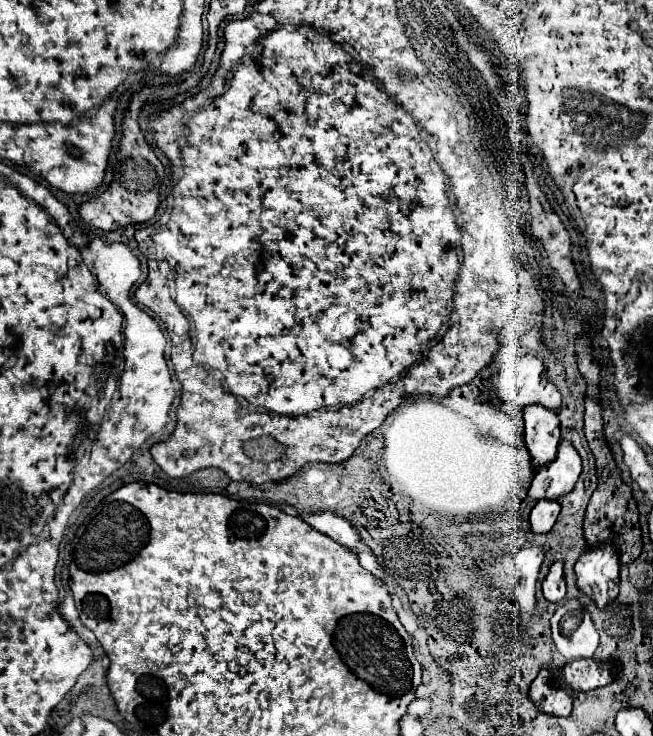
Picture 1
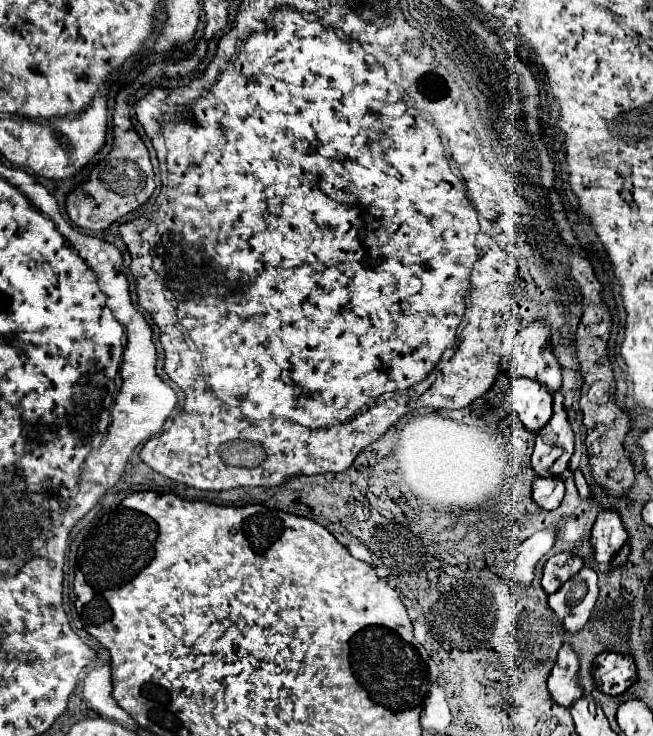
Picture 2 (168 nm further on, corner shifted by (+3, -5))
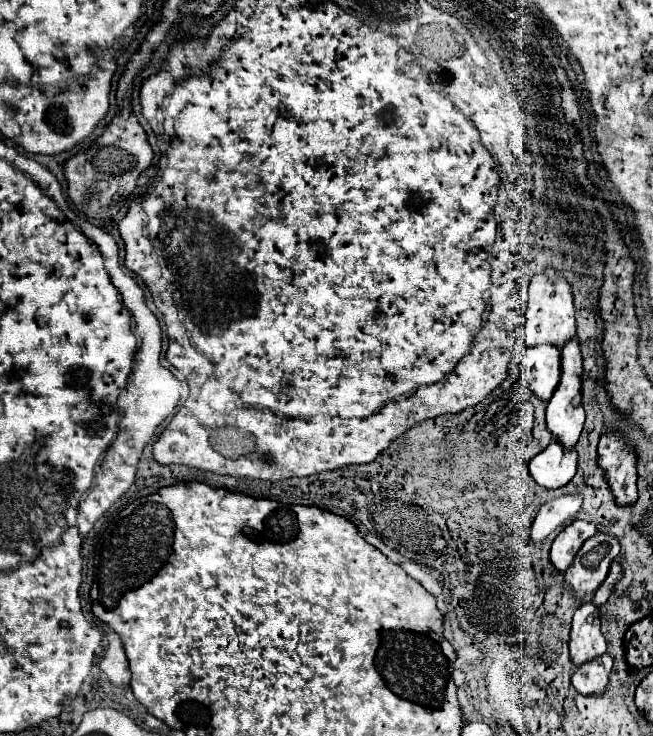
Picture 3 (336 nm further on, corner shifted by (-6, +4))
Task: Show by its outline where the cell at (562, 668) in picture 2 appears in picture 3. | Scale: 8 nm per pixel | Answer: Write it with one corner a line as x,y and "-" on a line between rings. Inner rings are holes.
595,604
579,606
573,616
573,628
571,628
571,640
569,640
569,652
573,662
579,666
583,662
589,662
605,654
605,650
607,646
601,634
599,606

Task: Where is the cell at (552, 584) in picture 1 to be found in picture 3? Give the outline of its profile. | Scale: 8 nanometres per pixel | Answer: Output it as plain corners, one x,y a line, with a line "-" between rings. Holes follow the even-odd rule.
575,518
571,520
555,538
551,546
551,562
557,570
565,572
569,564
573,562
577,550
583,546
583,542
597,532
597,526
593,526
587,520

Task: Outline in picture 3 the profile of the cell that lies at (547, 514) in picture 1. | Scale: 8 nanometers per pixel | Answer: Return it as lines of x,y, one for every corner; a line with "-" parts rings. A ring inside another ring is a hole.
553,440
531,460
531,474
545,488
561,488
575,476
577,452

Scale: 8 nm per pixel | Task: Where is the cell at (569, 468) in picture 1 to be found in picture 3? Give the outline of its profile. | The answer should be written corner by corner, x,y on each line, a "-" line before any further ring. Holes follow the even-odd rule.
577,336
571,338
569,342
565,342
563,350
561,350
561,380
559,386
555,388
549,406
547,406
547,426
553,434
553,438
557,442
561,442
567,448
573,448
579,440
579,434
583,430
583,422
585,422
585,412
583,412
583,404
581,404
581,376
583,376
583,360
581,360
581,350
579,350
579,340

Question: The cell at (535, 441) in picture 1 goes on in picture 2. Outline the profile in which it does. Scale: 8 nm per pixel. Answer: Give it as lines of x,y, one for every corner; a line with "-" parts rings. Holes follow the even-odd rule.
520,377
511,379
508,404
520,415
524,427
534,433
538,433
552,417
552,393
538,381

